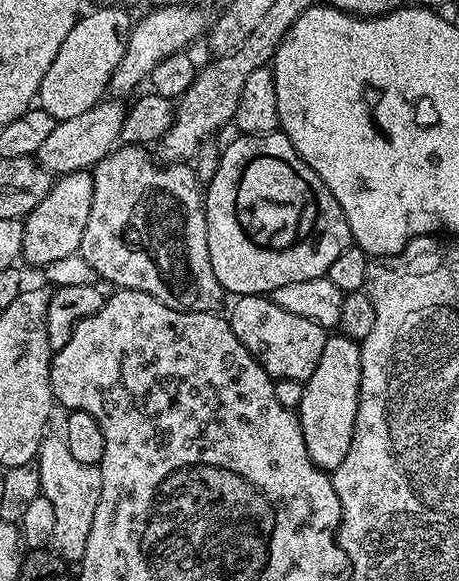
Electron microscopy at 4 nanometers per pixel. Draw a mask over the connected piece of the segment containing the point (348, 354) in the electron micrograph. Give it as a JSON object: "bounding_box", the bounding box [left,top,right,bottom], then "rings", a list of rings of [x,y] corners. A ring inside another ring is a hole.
{"bounding_box":[297,333,361,472],"rings":[[[332,333],[325,340],[325,349],[321,352],[321,360],[317,360],[317,368],[313,368],[313,376],[309,376],[303,387],[303,395],[297,409],[301,436],[305,436],[305,448],[309,448],[309,460],[322,470],[334,472],[349,453],[349,444],[353,444],[353,428],[357,418],[359,403],[359,384],[361,382],[361,352],[360,343],[344,334]]]}

